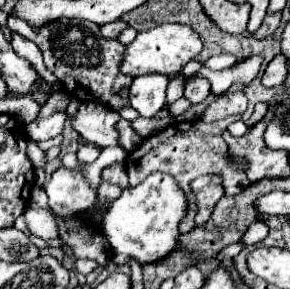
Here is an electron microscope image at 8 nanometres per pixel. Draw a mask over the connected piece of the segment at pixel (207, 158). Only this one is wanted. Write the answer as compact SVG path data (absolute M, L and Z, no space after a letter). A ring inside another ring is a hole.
M230 116L218 122L200 122L200 120L186 120L186 122L174 122L170 124L166 130L146 138L138 148L134 148L128 158L126 158L126 170L130 176L130 186L138 186L150 172L162 171L166 172L180 182L180 187L188 198L188 212L179 224L181 234L185 234L194 230L195 214L197 207L195 196L191 192L190 184L194 178L202 176L202 174L220 174L222 176L227 196L236 196L240 194L246 186L248 186L248 178L242 170L238 170L230 158L228 158L228 146L222 138L222 132L226 130L228 124L242 120L242 116ZM174 170L174 172L172 172ZM229 185L229 188L228 188Z

